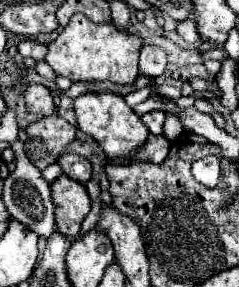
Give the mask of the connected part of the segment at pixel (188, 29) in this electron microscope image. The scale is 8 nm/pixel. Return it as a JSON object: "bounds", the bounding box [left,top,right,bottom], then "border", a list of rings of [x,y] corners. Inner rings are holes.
{"bounds":[177,19,201,43],"border":[[[185,19],[177,25],[177,35],[181,35],[181,39],[185,39],[187,43],[201,41],[201,37],[197,37],[197,31],[195,31],[195,25],[191,19]]]}

